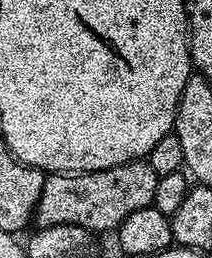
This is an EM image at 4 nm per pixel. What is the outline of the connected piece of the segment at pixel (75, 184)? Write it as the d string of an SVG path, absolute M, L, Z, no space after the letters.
M144 160L116 164L116 168L85 172L54 172L44 180L40 200L32 219L35 227L50 225L79 225L93 232L117 231L118 225L132 212L153 206L158 174Z

